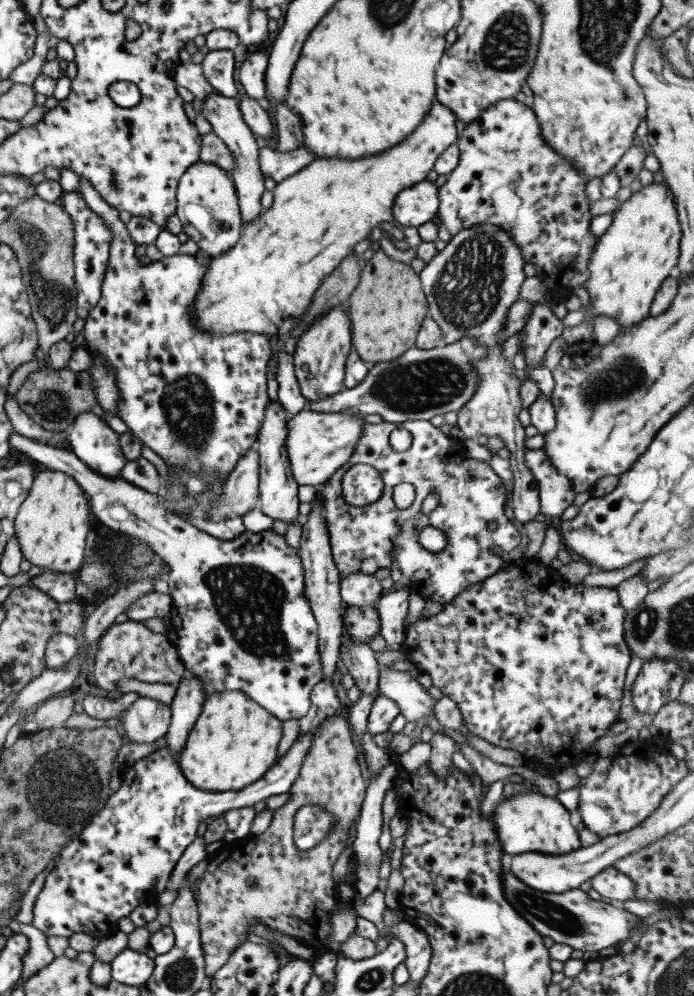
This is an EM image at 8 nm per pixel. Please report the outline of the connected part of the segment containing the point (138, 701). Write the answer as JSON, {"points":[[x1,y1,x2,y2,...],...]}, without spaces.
{"points":[[138,696,123,712,118,729,125,742,153,744,167,732,170,705]]}

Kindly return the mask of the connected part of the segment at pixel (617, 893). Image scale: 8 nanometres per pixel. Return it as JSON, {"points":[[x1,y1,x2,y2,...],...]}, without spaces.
{"points":[[615,867,599,871,590,878,591,891,597,892,603,898,609,898,618,905,634,898,634,884,632,880]]}

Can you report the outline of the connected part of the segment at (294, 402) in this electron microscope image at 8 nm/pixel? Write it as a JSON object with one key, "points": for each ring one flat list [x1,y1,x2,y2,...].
{"points":[[281,347,277,355,277,368,275,380,277,380,278,401,289,414,301,412,302,399,299,387,293,372,292,355,287,355]]}

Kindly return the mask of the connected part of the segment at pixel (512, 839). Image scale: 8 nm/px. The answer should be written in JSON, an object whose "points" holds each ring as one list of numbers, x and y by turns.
{"points":[[532,788,511,798,504,798,492,812,492,821,505,854,567,854,580,847,578,832,569,823,569,813,555,797,543,795]]}

